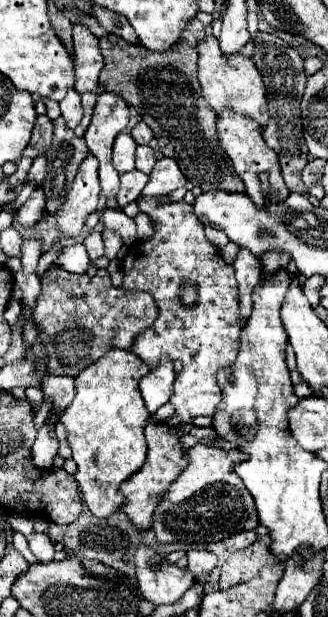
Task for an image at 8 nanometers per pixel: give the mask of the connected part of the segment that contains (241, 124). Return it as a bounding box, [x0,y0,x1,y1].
[218,110,290,208]

